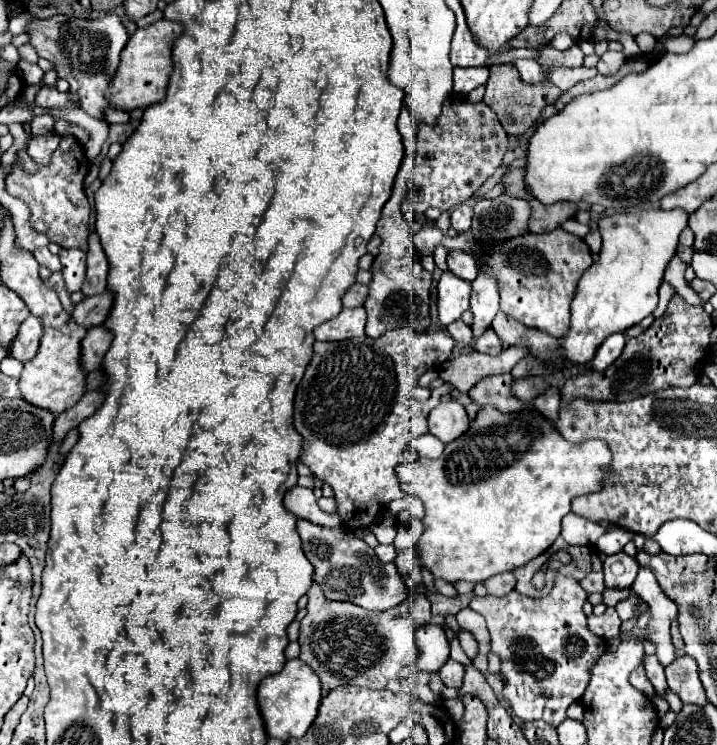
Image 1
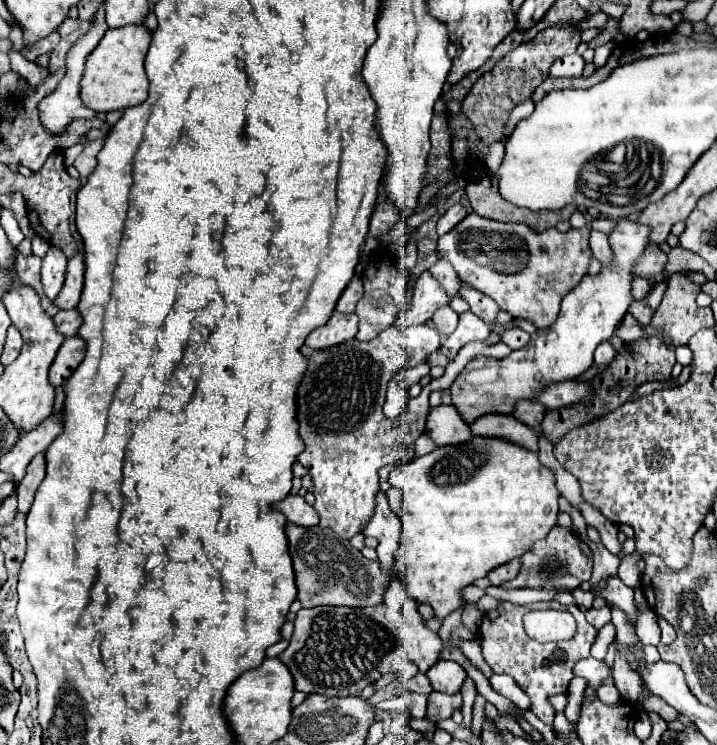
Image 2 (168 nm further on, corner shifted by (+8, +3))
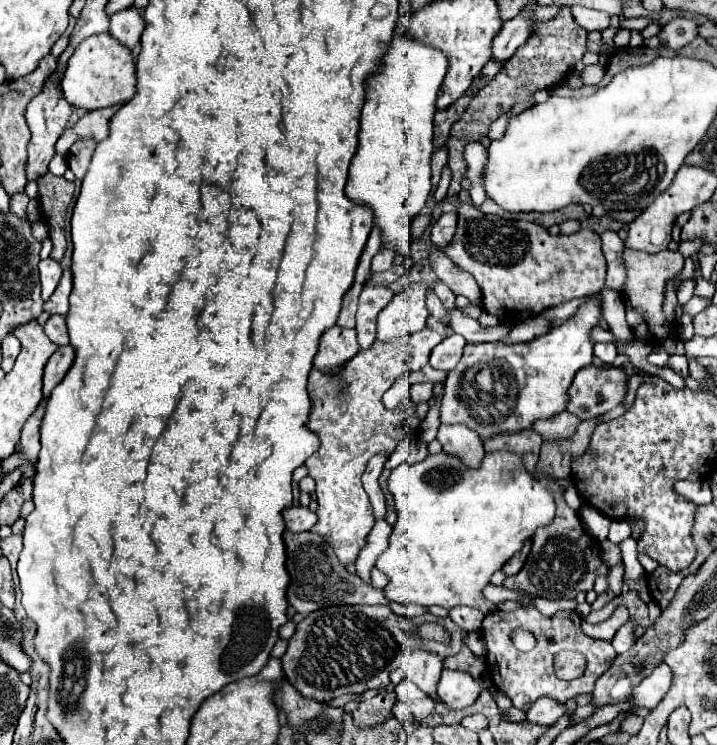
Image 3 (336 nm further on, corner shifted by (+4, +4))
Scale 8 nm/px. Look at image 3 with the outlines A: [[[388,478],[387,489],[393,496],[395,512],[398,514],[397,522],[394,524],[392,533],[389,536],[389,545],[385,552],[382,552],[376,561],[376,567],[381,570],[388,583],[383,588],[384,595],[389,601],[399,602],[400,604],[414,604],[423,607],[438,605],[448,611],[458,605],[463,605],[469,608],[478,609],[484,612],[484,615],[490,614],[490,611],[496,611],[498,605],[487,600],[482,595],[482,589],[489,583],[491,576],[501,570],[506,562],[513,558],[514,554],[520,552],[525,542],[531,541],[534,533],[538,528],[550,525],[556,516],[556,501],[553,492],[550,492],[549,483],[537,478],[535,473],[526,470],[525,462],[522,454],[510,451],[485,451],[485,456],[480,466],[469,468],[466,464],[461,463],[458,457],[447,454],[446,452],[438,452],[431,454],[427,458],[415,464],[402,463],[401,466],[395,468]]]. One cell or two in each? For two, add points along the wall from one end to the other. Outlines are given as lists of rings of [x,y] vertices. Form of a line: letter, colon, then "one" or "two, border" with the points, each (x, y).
A: one

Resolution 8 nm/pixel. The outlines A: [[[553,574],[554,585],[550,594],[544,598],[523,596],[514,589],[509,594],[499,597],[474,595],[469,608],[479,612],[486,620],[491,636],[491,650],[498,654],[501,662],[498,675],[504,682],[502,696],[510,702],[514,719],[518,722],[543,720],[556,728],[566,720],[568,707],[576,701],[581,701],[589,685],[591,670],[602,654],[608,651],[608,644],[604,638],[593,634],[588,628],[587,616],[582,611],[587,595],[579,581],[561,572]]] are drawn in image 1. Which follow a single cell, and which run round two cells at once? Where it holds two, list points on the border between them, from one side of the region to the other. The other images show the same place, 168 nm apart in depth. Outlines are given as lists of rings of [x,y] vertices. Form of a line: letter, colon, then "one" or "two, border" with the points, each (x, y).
A: one

